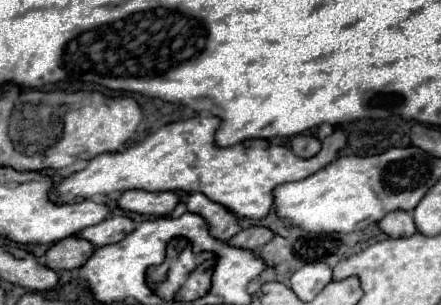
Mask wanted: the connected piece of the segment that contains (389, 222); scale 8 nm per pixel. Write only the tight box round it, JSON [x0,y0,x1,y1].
[379,210,417,238]

